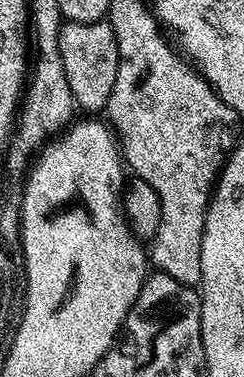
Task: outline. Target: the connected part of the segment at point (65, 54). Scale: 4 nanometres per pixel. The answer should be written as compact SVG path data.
M106 20L96 22L66 22L58 30L58 53L72 89L72 98L83 113L98 114L106 107L118 69L116 34Z

